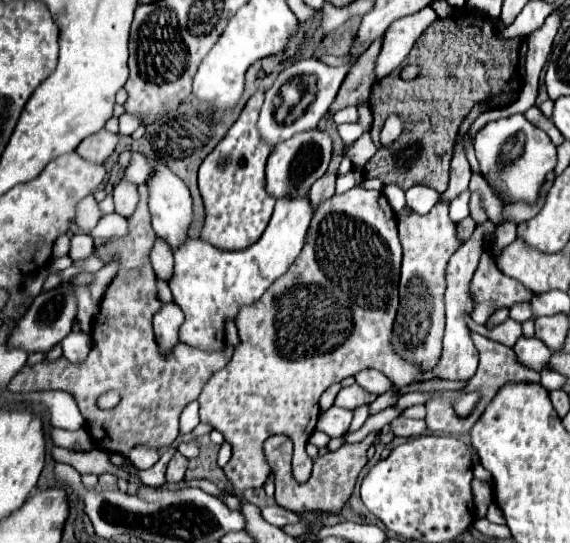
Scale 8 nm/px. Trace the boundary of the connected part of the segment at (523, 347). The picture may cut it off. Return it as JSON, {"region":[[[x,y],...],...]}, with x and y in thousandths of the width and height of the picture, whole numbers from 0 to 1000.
{"region":[[[914,619],[914,622],[907,626],[900,648],[907,652],[907,663],[911,663],[918,674],[925,674],[925,678],[932,678],[932,681],[939,681],[939,685],[956,681],[960,667],[963,667],[963,659],[967,659],[963,641],[960,641],[953,630],[946,630],[942,622],[918,622],[918,619]]]}

